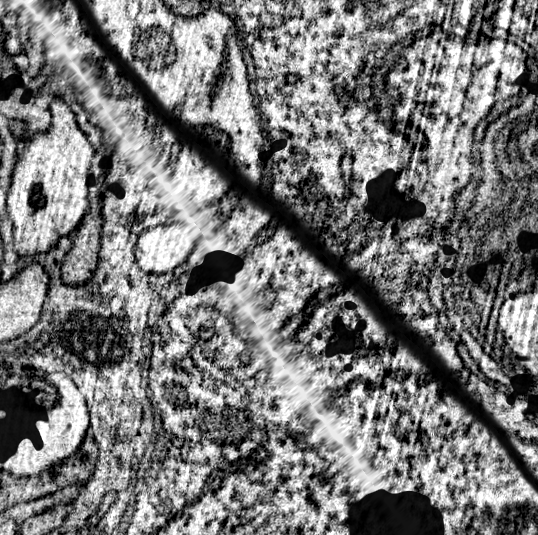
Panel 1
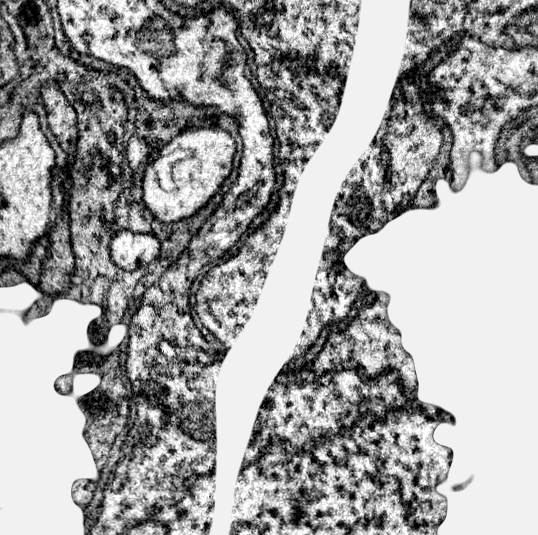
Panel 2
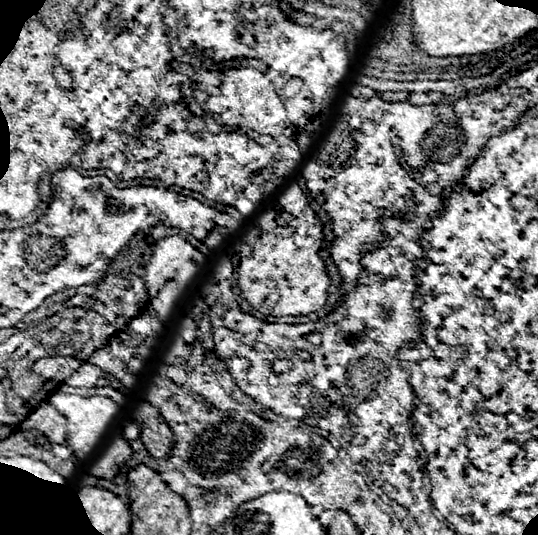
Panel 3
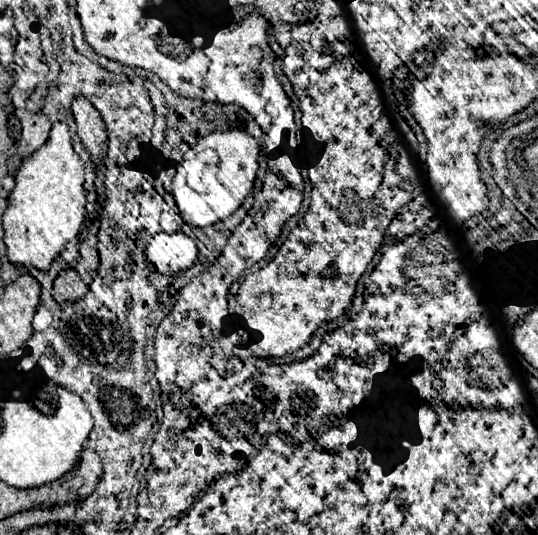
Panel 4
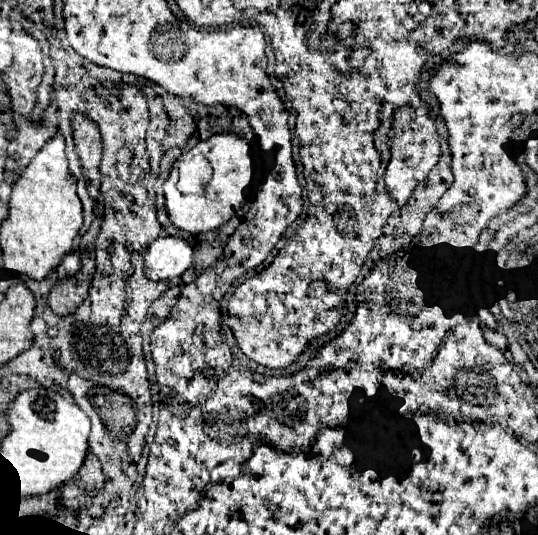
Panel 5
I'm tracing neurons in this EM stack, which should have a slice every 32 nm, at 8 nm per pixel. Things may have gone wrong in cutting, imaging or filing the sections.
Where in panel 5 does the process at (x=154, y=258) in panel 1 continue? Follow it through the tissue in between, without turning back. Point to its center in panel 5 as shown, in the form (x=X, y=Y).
(x=167, y=258)

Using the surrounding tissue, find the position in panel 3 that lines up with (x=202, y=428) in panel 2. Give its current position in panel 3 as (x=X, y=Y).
(x=372, y=385)

